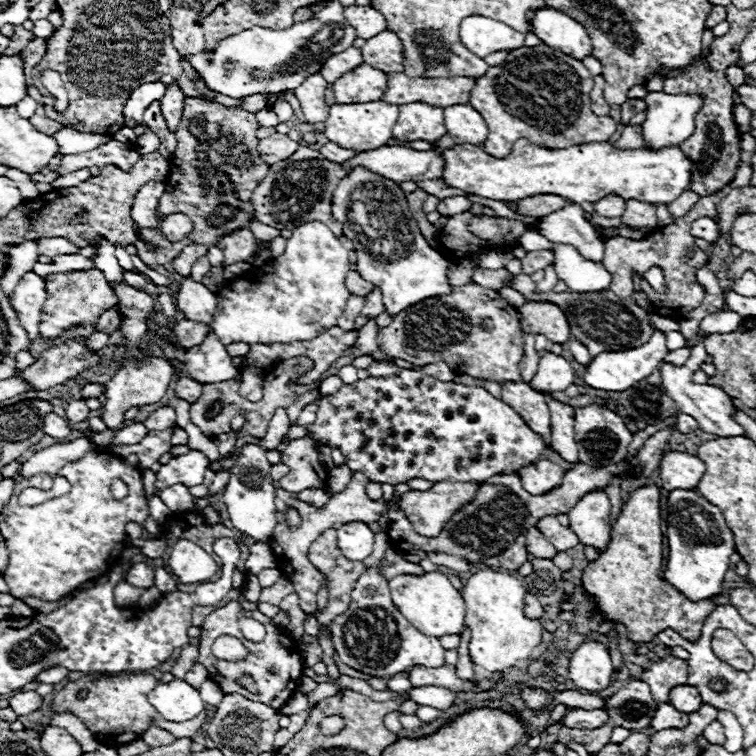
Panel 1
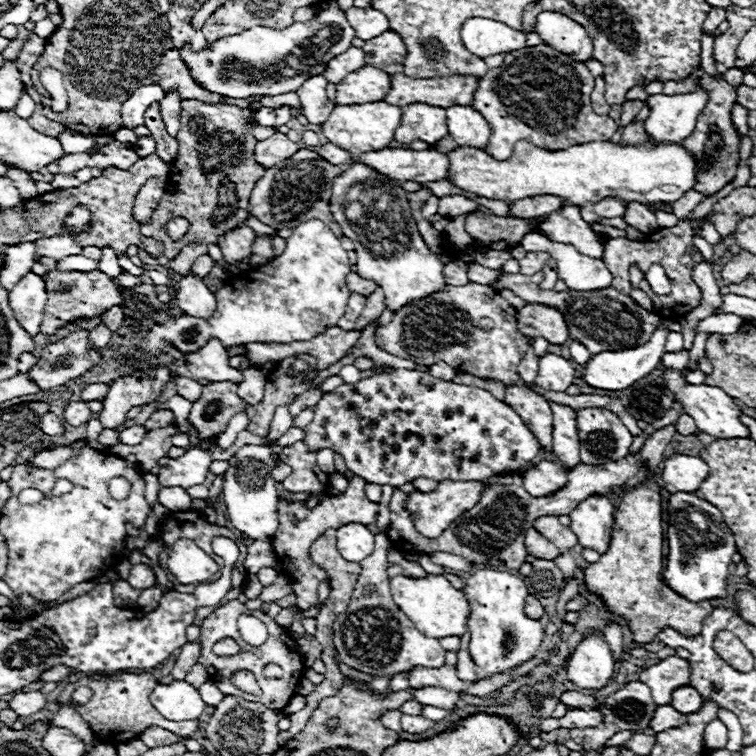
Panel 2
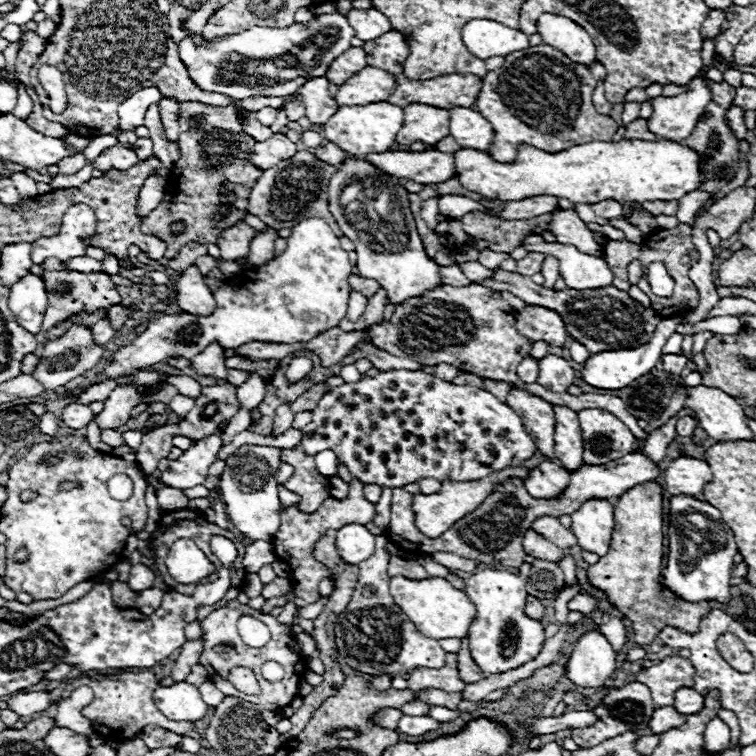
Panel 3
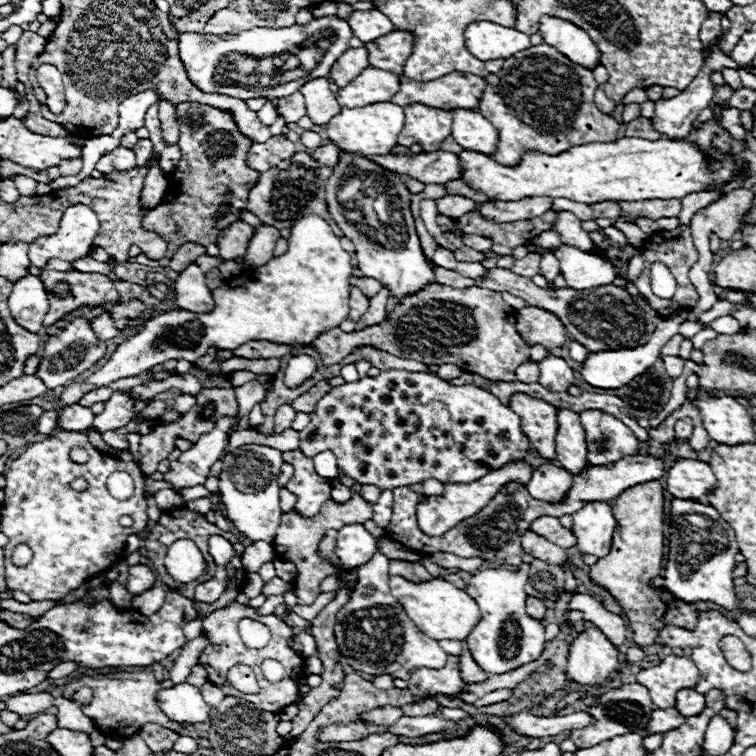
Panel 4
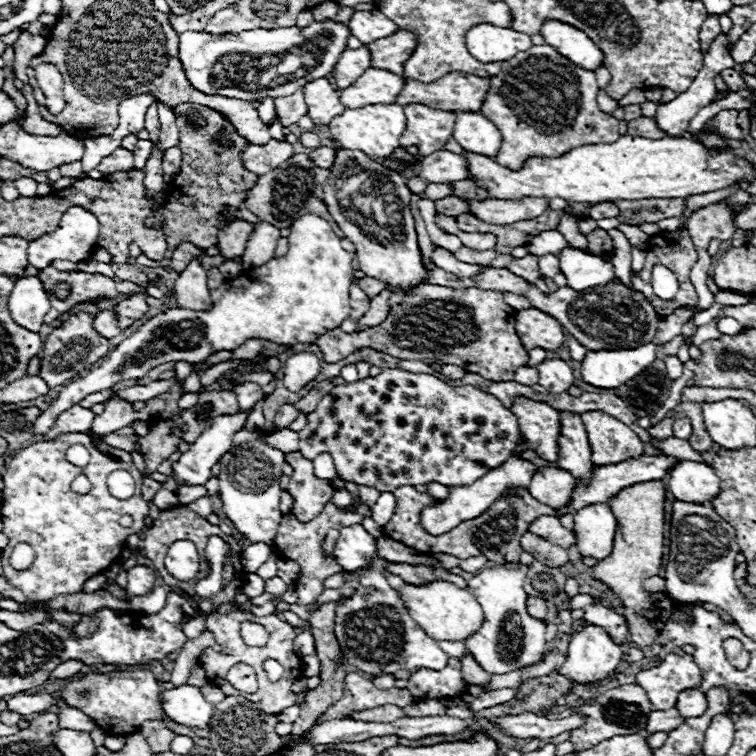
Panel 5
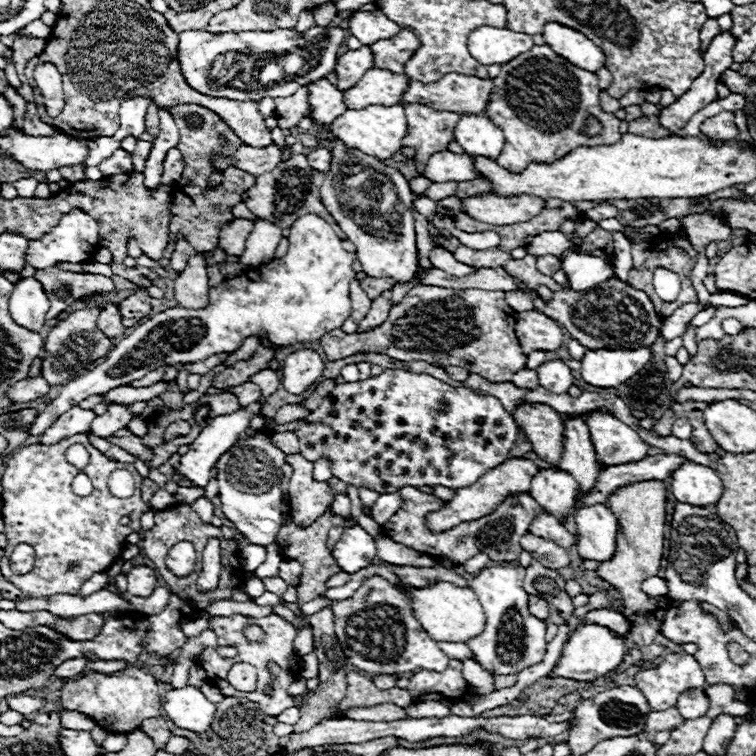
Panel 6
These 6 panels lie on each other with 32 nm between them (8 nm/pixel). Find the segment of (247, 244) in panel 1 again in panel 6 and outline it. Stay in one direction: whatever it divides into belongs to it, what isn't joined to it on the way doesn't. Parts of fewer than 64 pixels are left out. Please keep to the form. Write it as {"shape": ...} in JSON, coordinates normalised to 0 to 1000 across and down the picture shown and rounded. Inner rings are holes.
{"shape":[[[312,288],[307,291],[307,296],[296,296],[288,312],[288,325],[296,331],[299,339],[320,339],[323,323],[333,302],[336,302],[336,294],[323,291],[323,288]]]}

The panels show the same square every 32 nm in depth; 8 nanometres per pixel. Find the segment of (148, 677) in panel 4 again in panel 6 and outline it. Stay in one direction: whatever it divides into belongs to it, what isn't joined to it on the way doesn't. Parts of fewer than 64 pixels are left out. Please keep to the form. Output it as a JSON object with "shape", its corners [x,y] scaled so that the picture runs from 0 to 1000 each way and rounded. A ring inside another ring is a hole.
{"shape":[[[172,881],[159,889],[148,892],[130,892],[119,889],[103,897],[93,899],[82,907],[79,929],[85,937],[103,939],[114,947],[119,947],[130,960],[148,971],[169,971],[185,963],[185,958],[196,950],[212,947],[212,921],[209,921],[209,902],[193,884]]]}

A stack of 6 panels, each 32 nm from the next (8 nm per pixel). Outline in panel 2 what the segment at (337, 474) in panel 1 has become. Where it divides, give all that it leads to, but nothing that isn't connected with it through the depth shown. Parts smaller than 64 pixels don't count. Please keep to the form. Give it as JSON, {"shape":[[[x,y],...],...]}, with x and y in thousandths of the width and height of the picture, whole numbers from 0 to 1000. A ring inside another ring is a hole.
{"shape":[[[439,624],[437,627],[437,632],[434,632],[434,651],[437,653],[450,653],[450,651],[455,651],[455,646],[460,643],[460,630],[455,630],[452,624]]]}

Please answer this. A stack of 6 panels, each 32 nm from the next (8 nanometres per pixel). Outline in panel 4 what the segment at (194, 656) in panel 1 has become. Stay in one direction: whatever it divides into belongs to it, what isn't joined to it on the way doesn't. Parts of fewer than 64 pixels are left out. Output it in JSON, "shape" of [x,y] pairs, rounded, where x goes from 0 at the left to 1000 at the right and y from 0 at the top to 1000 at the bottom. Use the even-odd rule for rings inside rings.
{"shape":[[[262,841],[257,847],[249,847],[243,854],[241,854],[241,862],[238,868],[233,870],[230,876],[230,884],[225,886],[225,899],[230,905],[238,905],[238,902],[246,902],[249,892],[251,892],[251,884],[262,878],[262,870],[265,870],[265,862],[272,857],[275,847],[272,841]]]}

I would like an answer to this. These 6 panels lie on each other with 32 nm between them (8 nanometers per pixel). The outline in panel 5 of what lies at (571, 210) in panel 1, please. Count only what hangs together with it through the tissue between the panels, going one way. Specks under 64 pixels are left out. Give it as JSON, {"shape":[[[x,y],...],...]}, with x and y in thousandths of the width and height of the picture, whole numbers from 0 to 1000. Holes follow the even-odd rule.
{"shape":[[[746,283],[746,286],[741,288],[735,304],[746,312],[746,317],[751,320],[751,325],[775,331],[775,325],[778,325],[778,315],[775,315],[775,310],[767,307],[767,302],[765,302],[765,288],[762,288],[762,286],[757,286],[757,283]]]}

